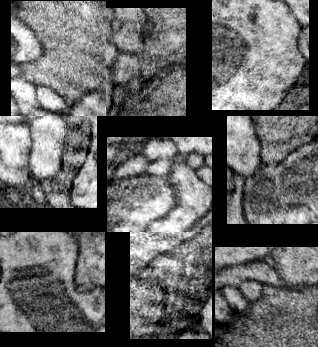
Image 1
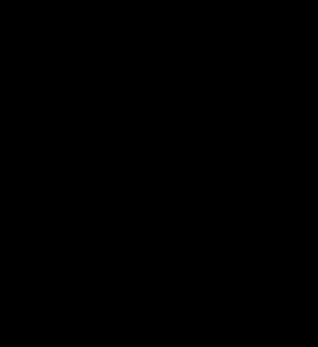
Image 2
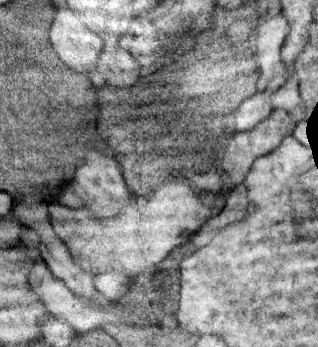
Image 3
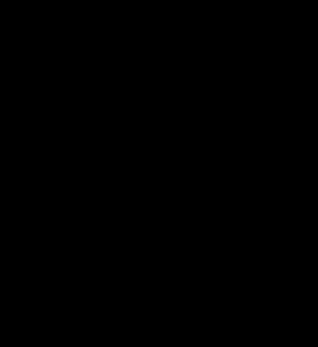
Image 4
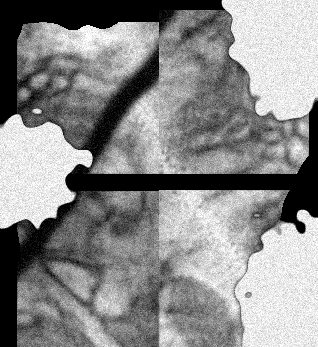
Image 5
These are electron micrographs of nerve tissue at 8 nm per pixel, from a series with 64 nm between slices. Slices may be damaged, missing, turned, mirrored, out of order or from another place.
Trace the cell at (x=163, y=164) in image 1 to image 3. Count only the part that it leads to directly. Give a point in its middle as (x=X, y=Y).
(x=288, y=97)

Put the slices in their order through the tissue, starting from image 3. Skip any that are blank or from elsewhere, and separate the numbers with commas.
3, 5, 1

